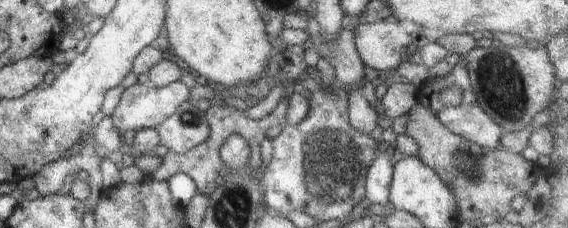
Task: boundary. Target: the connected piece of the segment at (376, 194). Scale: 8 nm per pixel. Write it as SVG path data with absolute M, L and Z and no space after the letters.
M385 152L379 153L372 162L365 180L364 203L369 208L373 204L389 207L390 184L393 178L393 166L390 156Z

